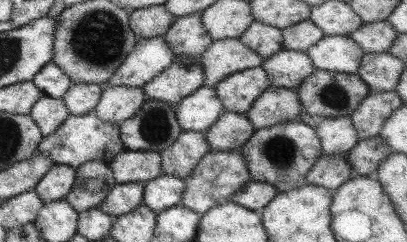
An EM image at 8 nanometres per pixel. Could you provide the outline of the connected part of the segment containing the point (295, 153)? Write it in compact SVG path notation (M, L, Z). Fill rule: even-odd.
M302 118L254 130L240 148L250 180L269 184L277 192L288 192L307 185L306 174L322 154L318 136Z

